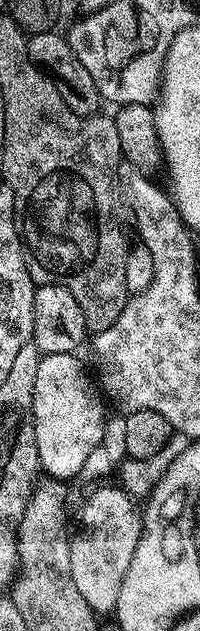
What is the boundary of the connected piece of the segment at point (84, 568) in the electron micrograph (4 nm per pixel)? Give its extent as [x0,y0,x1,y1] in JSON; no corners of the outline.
[69,487,142,614]

